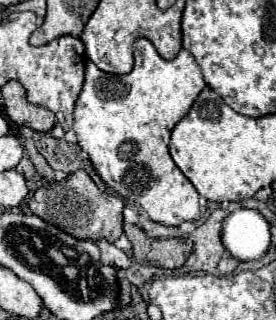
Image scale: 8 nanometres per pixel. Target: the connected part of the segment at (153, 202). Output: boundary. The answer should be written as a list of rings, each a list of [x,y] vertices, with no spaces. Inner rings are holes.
[[[139,38],[135,50],[137,62],[125,76],[101,72],[93,62],[87,64],[85,84],[73,112],[79,146],[89,154],[101,180],[139,204],[153,222],[179,226],[185,220],[199,220],[199,192],[169,156],[167,136],[205,88],[203,74],[187,50],[181,50],[175,60],[165,60],[147,38]]]

